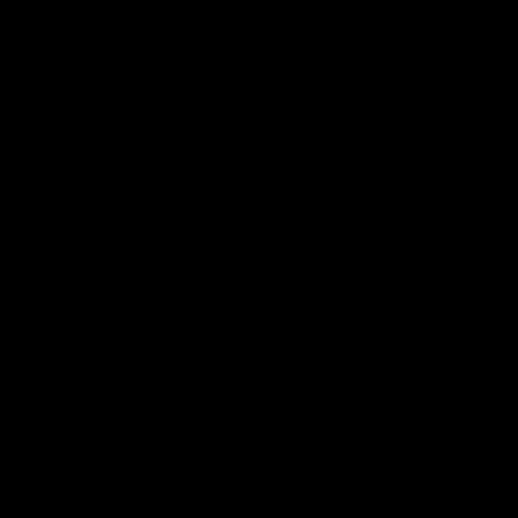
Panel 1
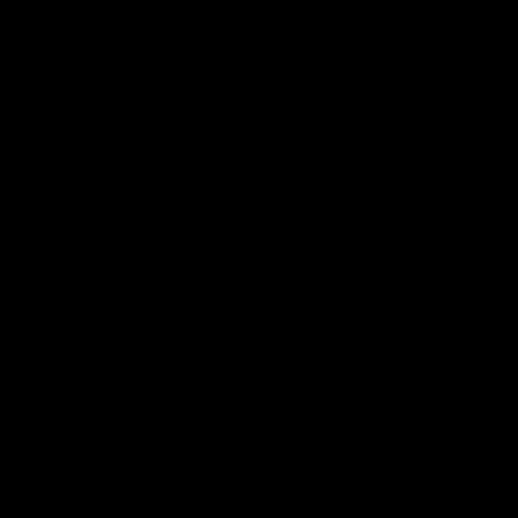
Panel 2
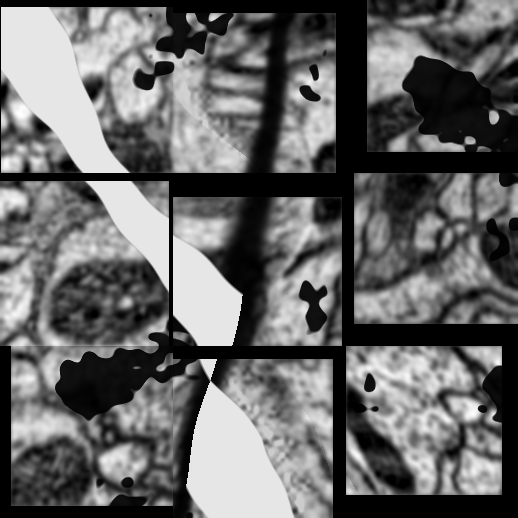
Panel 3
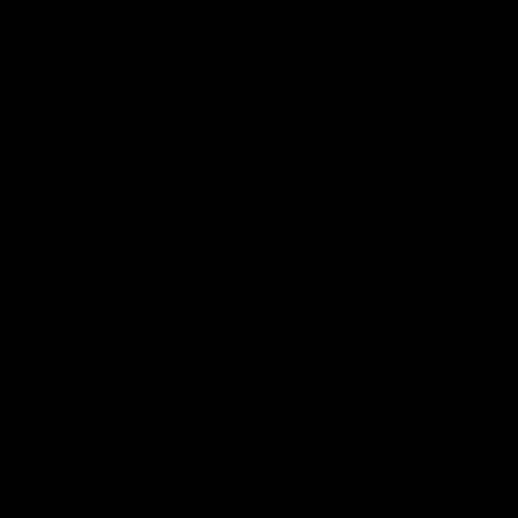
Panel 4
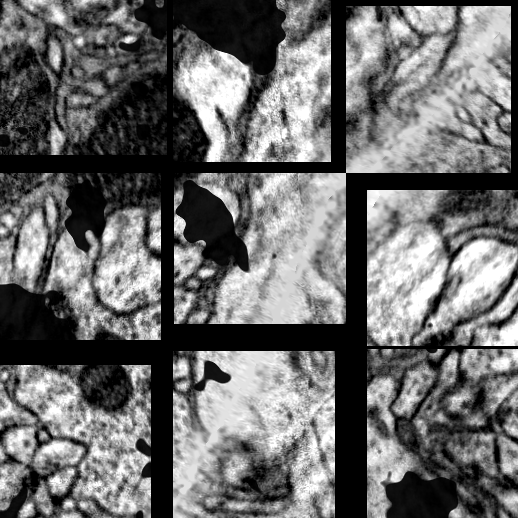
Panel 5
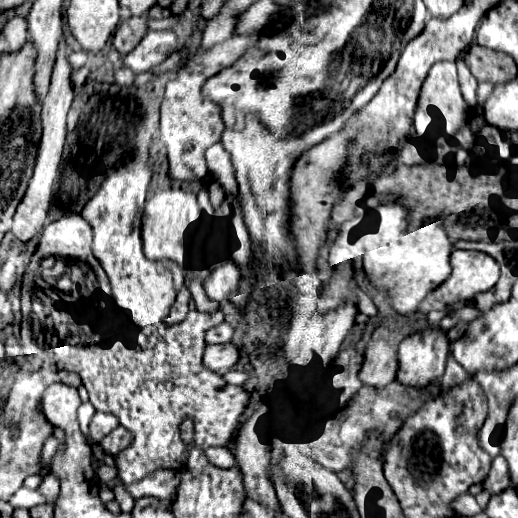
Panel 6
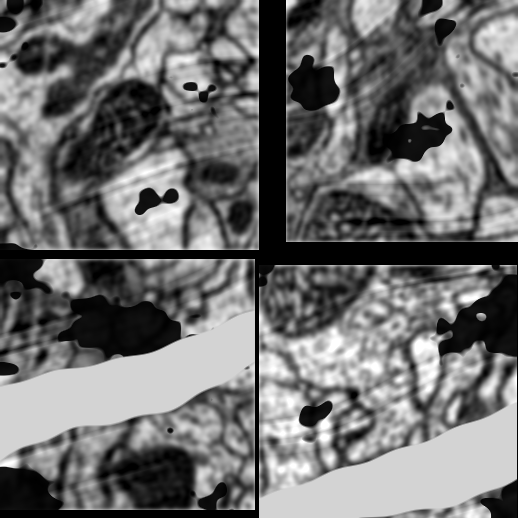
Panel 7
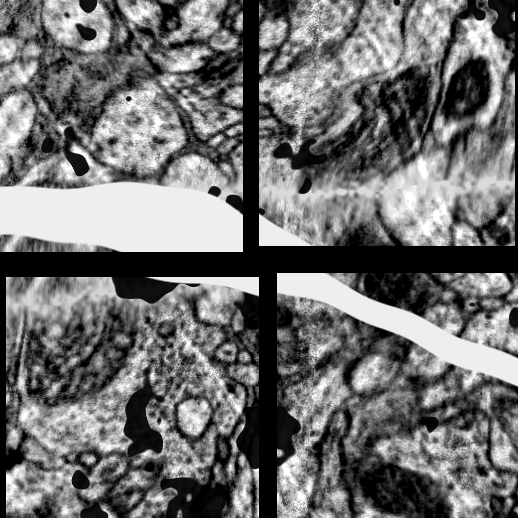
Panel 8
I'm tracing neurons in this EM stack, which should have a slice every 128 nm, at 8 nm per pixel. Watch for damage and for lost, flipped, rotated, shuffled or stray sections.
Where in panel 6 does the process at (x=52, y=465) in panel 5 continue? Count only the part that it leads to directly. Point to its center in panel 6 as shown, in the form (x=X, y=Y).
(x=100, y=424)

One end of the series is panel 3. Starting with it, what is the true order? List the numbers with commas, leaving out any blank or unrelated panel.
3, 8, 7, 6, 5

